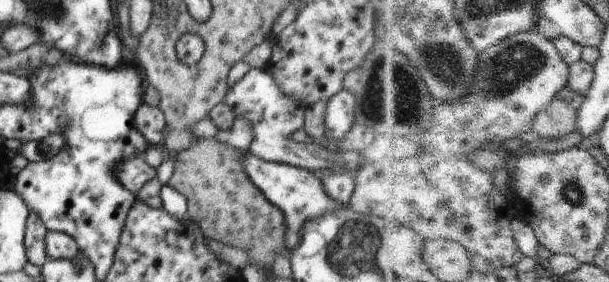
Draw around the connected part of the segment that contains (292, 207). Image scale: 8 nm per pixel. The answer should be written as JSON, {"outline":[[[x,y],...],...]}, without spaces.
{"outline":[[[250,150],[244,151],[244,172],[248,174],[248,178],[263,192],[263,195],[268,199],[272,206],[276,206],[282,214],[284,214],[284,246],[288,250],[296,248],[300,242],[300,230],[304,228],[304,224],[308,220],[320,218],[326,212],[334,212],[338,208],[345,206],[330,198],[322,186],[321,178],[315,176],[305,168],[296,168],[289,164],[280,164],[277,162],[266,162],[260,160],[257,156],[251,153]]]}

